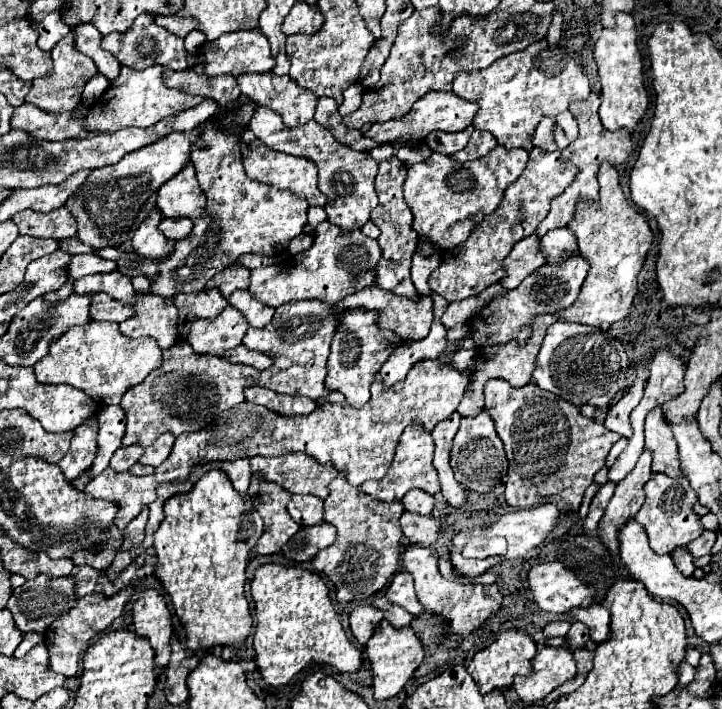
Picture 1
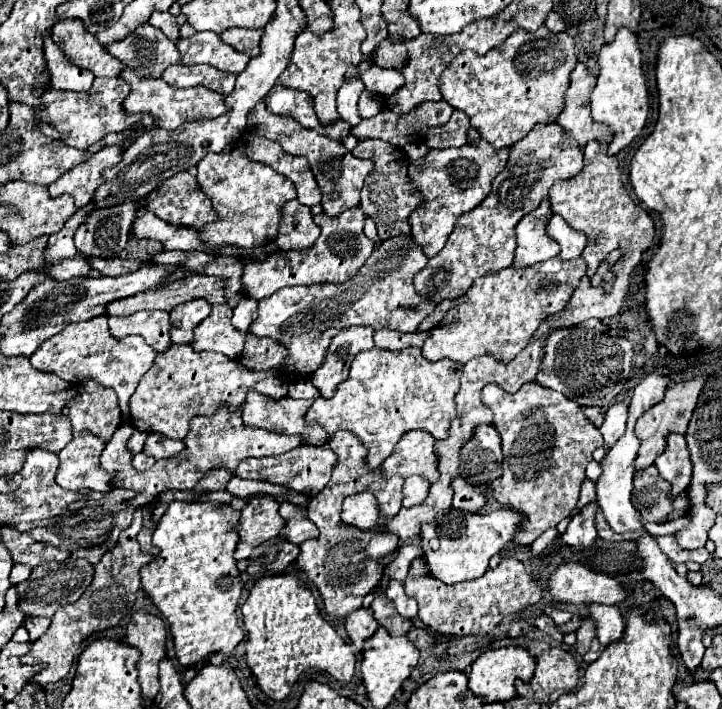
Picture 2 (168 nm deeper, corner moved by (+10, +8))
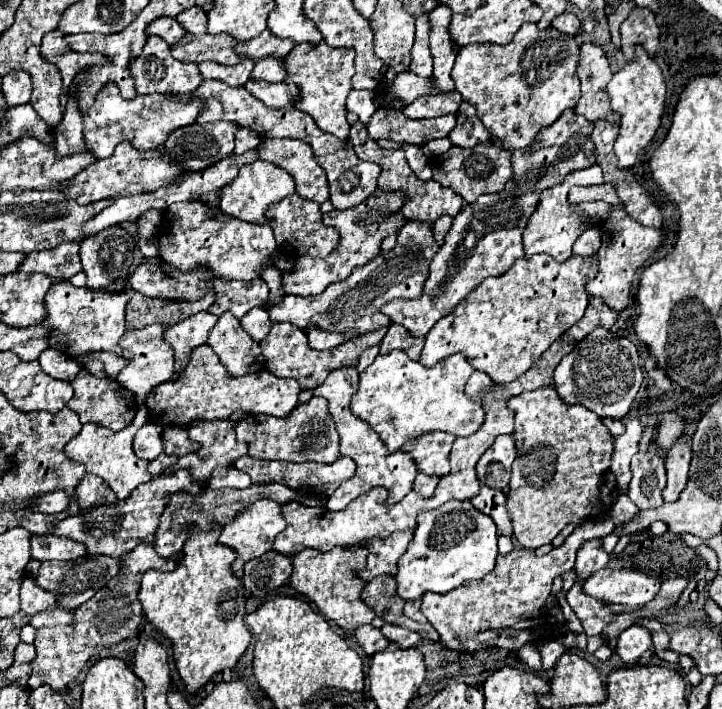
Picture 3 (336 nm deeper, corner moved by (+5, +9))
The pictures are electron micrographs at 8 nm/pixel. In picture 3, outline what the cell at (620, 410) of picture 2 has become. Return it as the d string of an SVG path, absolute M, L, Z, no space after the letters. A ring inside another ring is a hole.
M627 417L625 419L627 431L621 437L615 437L615 451L613 451L613 459L611 459L611 471L617 479L617 487L621 489L621 493L629 493L629 481L631 481L631 457L637 453L637 445L641 441L641 433L643 433L643 425L639 421L639 417Z

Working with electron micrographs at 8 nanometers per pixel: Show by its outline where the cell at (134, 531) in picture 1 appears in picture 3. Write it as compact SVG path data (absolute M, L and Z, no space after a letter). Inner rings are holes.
M141 543L131 553L123 555L123 567L117 577L109 581L107 587L101 589L101 593L95 593L87 603L79 605L75 609L75 621L67 627L41 627L35 635L35 649L37 657L33 661L33 675L29 677L31 689L37 689L41 685L49 685L55 691L61 691L69 681L73 681L81 669L87 665L91 657L95 657L103 647L117 645L137 633L137 627L141 623L141 603L137 599L139 583L145 571L157 569L157 571L173 571L177 563L169 557L157 555L153 545Z

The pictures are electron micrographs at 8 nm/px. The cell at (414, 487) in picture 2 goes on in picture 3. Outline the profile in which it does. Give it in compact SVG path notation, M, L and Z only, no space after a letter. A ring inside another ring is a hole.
M417 473L415 481L413 481L413 489L415 489L417 493L421 493L423 497L433 497L437 483L439 483L439 477L437 477L437 475L425 475L425 473Z

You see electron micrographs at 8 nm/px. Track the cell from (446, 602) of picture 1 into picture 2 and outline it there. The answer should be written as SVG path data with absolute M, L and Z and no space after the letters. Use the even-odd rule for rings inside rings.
M414 558L404 580L404 590L418 602L418 618L428 628L446 636L488 634L490 628L494 628L504 616L524 610L542 598L542 582L538 582L532 574L526 574L522 562L516 558L502 560L496 568L488 568L476 580L466 580L452 586L432 578L432 574L424 570L424 562Z

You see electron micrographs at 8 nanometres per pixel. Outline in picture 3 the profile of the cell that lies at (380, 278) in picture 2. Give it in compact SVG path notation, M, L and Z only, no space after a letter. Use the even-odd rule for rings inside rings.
M407 221L397 235L397 245L393 251L375 257L365 267L357 267L345 281L331 283L323 293L315 297L299 297L285 295L281 303L269 307L269 317L273 323L289 321L299 329L307 329L309 325L317 325L325 331L337 331L347 337L355 337L357 333L369 333L379 327L387 327L389 317L381 313L381 307L397 297L417 299L421 297L421 289L425 285L425 277L429 277L429 261L437 253L439 243L433 237L431 223L425 221Z

